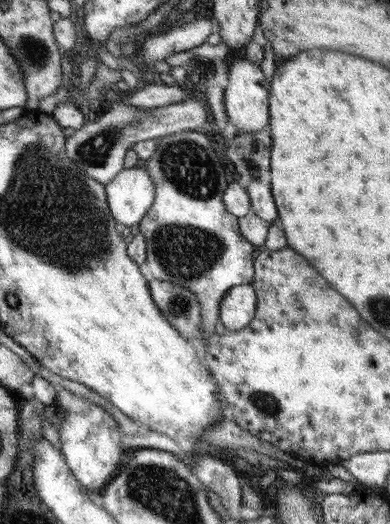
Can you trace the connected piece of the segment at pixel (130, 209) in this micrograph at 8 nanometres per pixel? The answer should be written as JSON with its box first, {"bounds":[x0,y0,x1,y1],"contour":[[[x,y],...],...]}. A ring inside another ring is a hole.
{"bounds":[105,163,157,227],"contour":[[[143,163],[126,165],[112,183],[105,185],[105,192],[110,212],[124,227],[142,222],[157,196],[154,180]]]}

